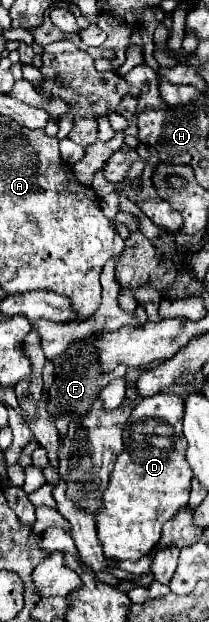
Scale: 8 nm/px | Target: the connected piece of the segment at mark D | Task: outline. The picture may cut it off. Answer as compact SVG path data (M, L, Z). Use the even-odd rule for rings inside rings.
M161 392L151 398L141 400L123 428L123 452L117 456L115 468L111 472L109 486L103 496L103 512L97 516L97 534L107 558L113 560L139 560L147 556L161 536L161 528L171 520L181 508L187 506L193 472L185 460L185 438L181 432L185 400L173 392Z

